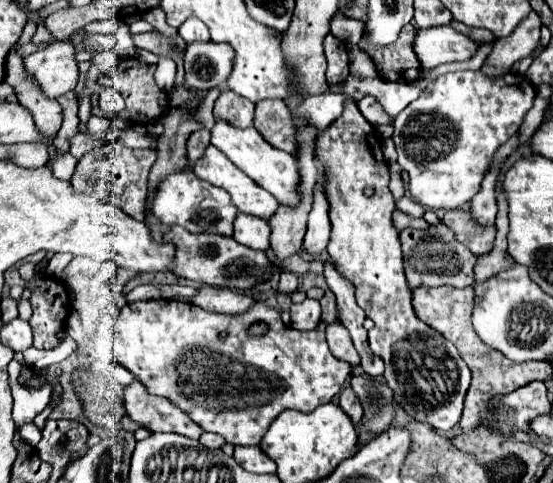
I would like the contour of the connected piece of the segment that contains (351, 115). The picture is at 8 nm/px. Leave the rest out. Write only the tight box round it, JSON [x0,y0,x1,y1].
[316,99,470,433]

